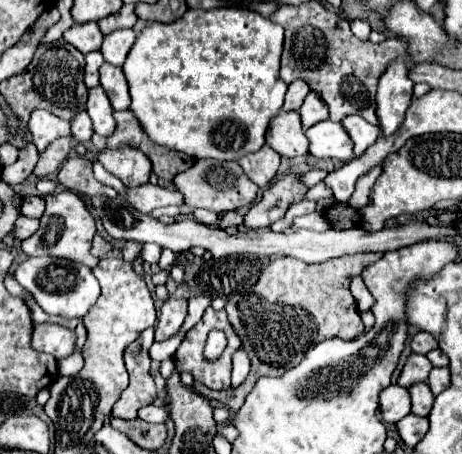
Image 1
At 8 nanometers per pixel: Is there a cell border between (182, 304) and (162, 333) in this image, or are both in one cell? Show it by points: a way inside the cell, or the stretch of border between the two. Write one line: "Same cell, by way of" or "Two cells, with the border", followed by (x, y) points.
Same cell, by way of (168, 329)

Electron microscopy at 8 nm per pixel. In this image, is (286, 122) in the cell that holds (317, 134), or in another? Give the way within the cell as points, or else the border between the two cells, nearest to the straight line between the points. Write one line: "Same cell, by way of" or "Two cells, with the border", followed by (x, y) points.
Two cells, with the border (305, 130), (306, 137), (309, 141), (308, 154)

